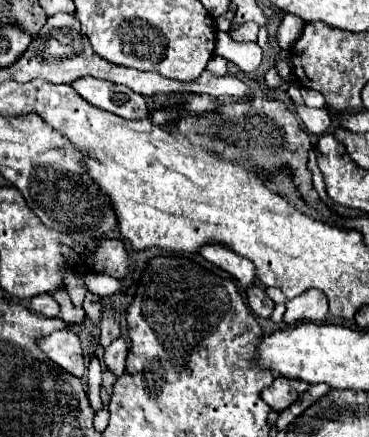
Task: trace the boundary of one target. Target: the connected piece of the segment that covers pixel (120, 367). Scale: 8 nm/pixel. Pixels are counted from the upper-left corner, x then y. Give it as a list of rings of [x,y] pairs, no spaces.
[[[123,338],[111,342],[107,348],[105,348],[105,366],[115,374],[115,376],[121,376],[123,370],[125,370],[125,358],[127,358],[127,344]]]

